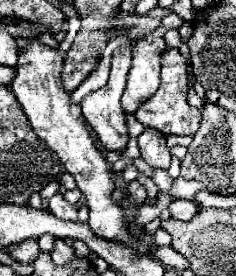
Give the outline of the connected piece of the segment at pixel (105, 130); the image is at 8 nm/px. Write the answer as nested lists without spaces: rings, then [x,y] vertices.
[[[124,46],[124,48],[114,50],[108,84],[104,88],[88,94],[82,100],[82,114],[84,114],[86,122],[90,124],[90,128],[96,132],[96,136],[106,152],[122,154],[126,150],[126,144],[130,138],[128,128],[126,128],[126,116],[124,116],[124,110],[120,106],[120,96],[126,88],[126,76],[128,76],[128,70],[132,66],[132,50],[134,50],[134,46]]]

